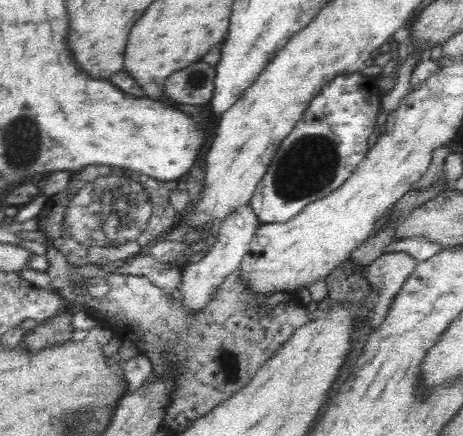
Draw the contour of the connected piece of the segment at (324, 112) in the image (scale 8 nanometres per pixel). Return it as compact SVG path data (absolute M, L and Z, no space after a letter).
M360 72L339 75L322 88L309 102L291 133L281 142L277 155L254 191L249 204L261 224L289 221L305 206L333 193L351 177L368 153L369 137L378 130L375 122L382 108L382 96L377 79Z

